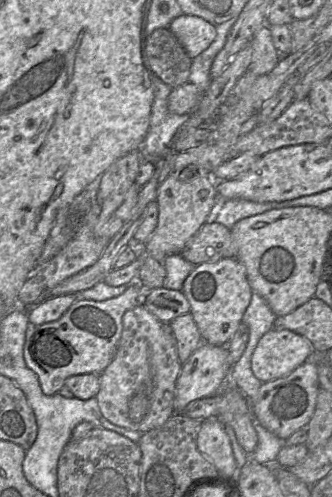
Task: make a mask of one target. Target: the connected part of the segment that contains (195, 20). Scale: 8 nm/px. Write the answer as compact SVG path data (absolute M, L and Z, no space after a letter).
M186 14L175 18L170 23L169 30L191 59L203 52L216 36L215 28L209 22L201 17Z

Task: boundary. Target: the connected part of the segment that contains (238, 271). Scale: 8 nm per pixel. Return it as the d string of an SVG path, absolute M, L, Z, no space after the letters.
M223 258L217 262L206 262L194 267L186 278L183 293L191 305L191 311L203 338L203 342L227 346L252 299L245 266L235 258Z

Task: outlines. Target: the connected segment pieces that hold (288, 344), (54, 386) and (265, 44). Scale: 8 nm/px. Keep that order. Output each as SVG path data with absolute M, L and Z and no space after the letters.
M272 328L258 341L251 367L264 383L287 376L313 356L314 351L304 337L288 329Z
M133 282L120 296L104 301L86 300L77 295L77 300L60 319L41 325L30 323L24 343L24 360L27 366L36 373L43 393L46 395L58 393L65 385L65 381L73 375L102 374L115 356L122 335L124 314L142 303L145 292L138 282Z
M260 26L251 38L249 45L252 56L248 71L257 76L270 72L278 62L278 51L273 45L269 26Z

